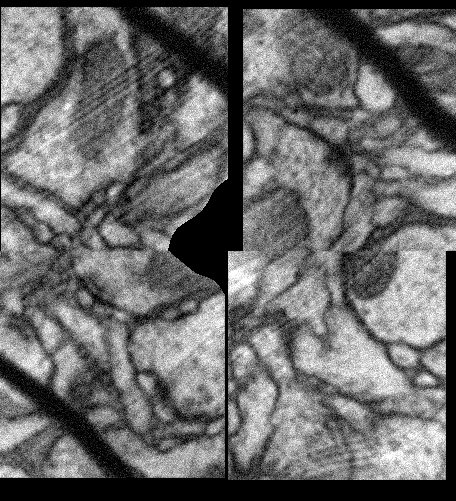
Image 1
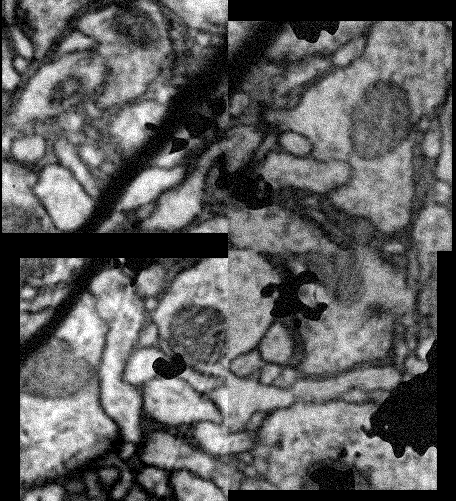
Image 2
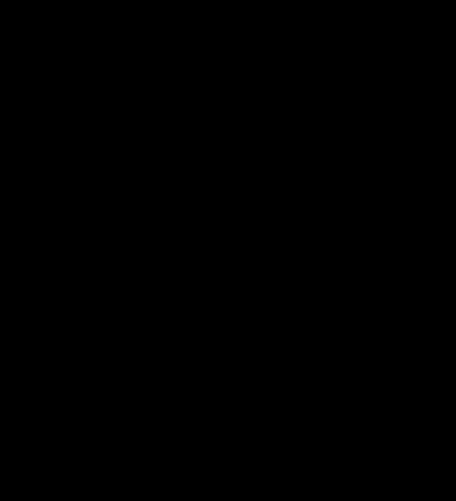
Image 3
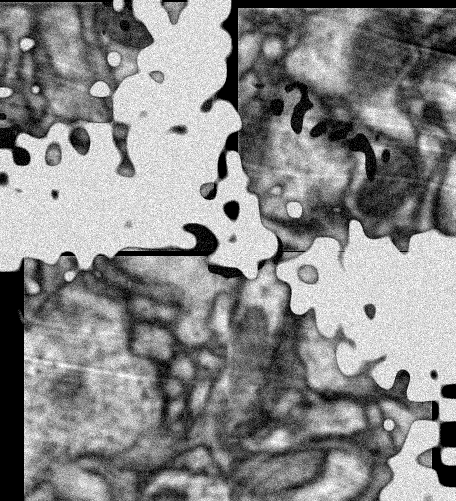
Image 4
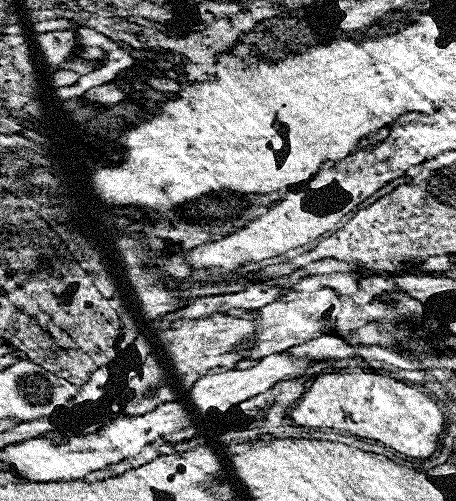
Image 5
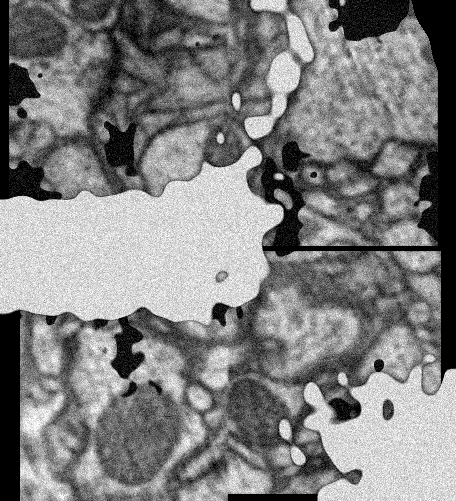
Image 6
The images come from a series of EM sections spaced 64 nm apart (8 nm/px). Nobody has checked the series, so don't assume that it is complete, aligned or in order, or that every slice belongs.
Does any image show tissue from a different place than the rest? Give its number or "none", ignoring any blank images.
5

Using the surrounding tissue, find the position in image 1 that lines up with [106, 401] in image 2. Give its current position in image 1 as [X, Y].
[267, 271]

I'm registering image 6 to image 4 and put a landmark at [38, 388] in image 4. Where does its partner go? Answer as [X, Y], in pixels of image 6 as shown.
[365, 57]

